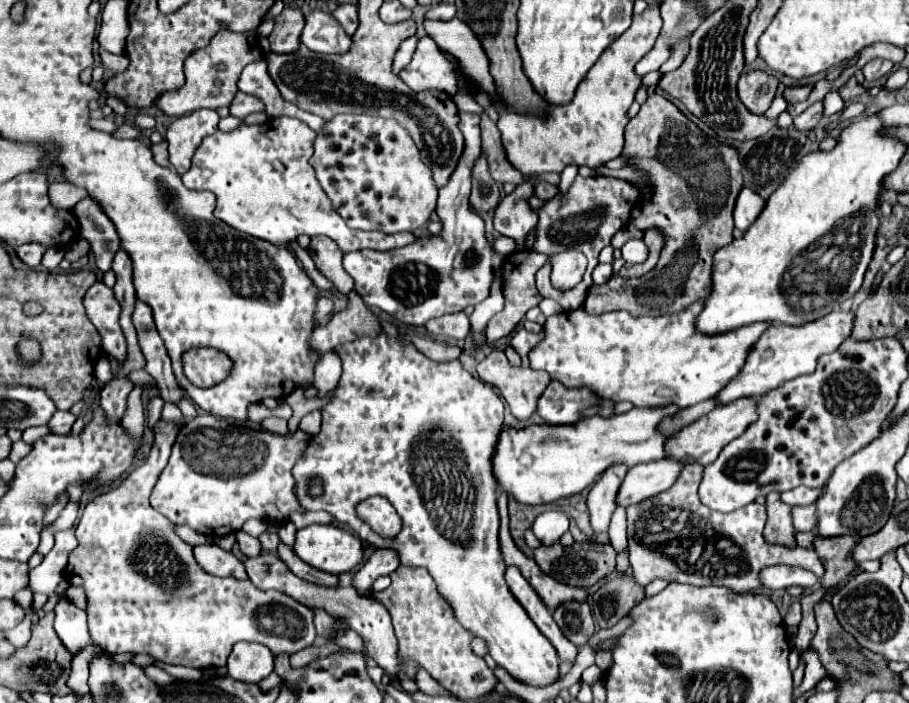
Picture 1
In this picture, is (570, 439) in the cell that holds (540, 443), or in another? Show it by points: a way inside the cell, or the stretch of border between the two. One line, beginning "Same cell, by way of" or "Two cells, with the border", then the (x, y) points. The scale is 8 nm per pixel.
Same cell, by way of (553, 434)

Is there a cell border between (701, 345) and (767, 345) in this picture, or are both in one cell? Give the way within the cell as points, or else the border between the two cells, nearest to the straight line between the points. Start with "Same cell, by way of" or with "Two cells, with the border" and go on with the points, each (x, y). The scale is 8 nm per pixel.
Two cells, with the border (713, 398), (744, 367), (744, 362), (750, 348), (768, 329), (770, 324)

